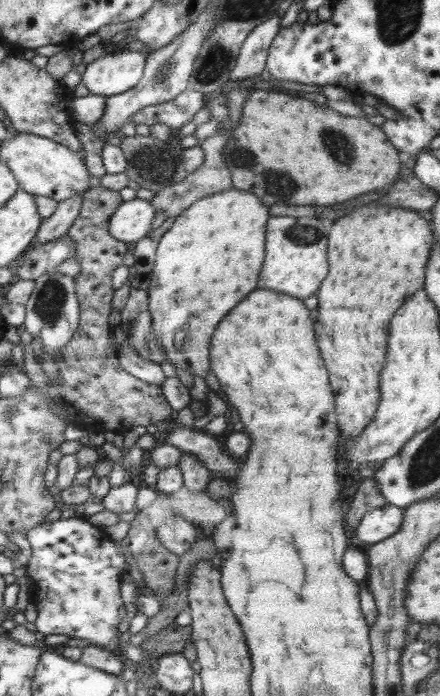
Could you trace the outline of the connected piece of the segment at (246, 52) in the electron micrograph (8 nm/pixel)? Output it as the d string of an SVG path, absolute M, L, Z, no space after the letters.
M275 12L272 17L247 36L247 40L242 44L238 58L236 58L234 68L228 76L228 81L239 80L240 82L262 74L262 70L266 66L268 49L280 29L280 20L282 20L282 16Z

